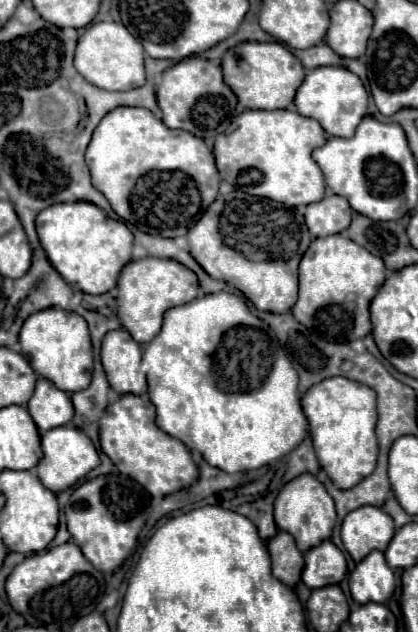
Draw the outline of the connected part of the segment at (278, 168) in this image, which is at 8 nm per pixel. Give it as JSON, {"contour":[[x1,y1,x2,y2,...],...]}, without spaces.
{"contour":[[245,110,215,140,215,160,221,178,231,186,285,206,313,204,325,198,325,178,311,152,327,140,325,130,313,118,293,110]]}

